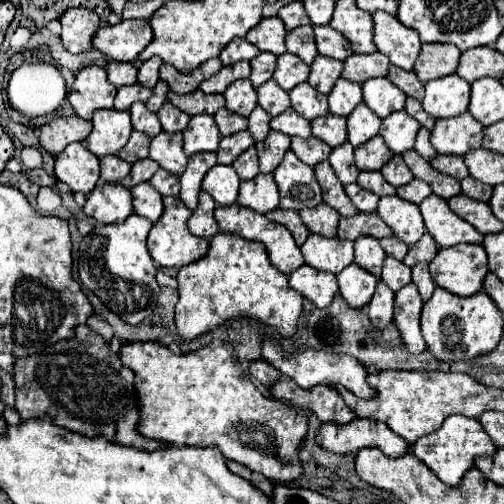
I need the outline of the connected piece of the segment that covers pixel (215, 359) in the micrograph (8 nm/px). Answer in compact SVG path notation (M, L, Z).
M222 340L190 354L174 354L156 342L132 342L122 348L120 360L136 374L142 436L174 446L216 446L226 460L240 462L274 482L302 478L298 452L308 432L308 416L264 398Z

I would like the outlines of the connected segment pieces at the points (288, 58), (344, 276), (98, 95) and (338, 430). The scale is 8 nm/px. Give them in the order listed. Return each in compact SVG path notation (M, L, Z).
M280 54L278 56L278 64L276 64L276 72L274 72L274 80L278 82L280 88L284 88L286 92L290 92L296 84L306 82L310 74L310 66L306 66L296 54Z
M350 264L338 274L338 284L340 284L340 294L352 308L364 308L376 290L378 278L372 276L370 272L364 272L360 266Z
M86 66L76 74L68 100L80 118L92 120L94 110L112 108L114 96L116 88L108 82L106 70L100 66Z
M356 418L352 424L322 424L318 444L334 454L356 454L362 448L380 448L390 458L410 452L410 444L396 436L386 424L368 418Z

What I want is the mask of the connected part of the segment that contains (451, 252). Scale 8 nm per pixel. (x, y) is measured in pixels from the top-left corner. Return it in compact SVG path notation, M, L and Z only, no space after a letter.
M458 244L438 250L430 262L430 272L440 288L456 296L472 296L482 290L488 272L486 250L480 244Z

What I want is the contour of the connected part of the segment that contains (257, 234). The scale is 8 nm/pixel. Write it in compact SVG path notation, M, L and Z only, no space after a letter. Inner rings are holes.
M234 204L234 206L218 206L216 212L214 212L214 218L216 218L216 222L218 222L220 232L232 234L232 236L240 236L240 238L244 238L244 240L262 242L262 244L266 246L266 252L268 252L270 262L272 262L282 274L292 274L294 270L298 270L298 268L304 264L302 252L300 252L300 248L296 246L296 242L292 240L292 234L290 234L282 224L276 224L276 222L268 220L264 214L258 214L258 212L252 212L250 208L244 208L244 206L240 206L240 204Z

